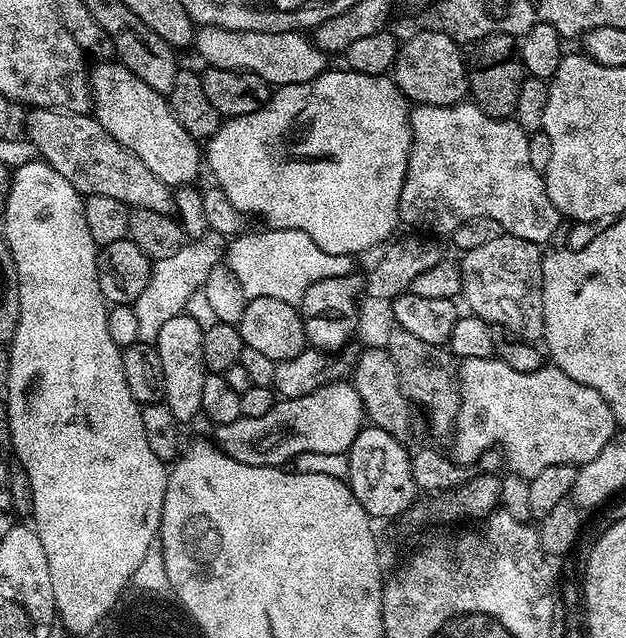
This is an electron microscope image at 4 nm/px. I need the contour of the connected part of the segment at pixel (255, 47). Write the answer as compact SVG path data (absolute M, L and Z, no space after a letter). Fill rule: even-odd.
M205 24L197 27L194 41L197 52L210 68L238 70L258 74L266 83L301 84L318 78L329 67L329 57L316 44L311 35L295 32L255 32L254 30L226 30Z

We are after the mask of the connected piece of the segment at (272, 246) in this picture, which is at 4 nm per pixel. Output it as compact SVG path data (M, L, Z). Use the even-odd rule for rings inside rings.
M274 228L263 231L245 231L226 244L226 265L238 278L249 300L278 298L278 302L299 306L306 297L306 290L314 283L335 276L353 275L353 257L322 250L322 246L318 246L310 234L302 234L302 230Z

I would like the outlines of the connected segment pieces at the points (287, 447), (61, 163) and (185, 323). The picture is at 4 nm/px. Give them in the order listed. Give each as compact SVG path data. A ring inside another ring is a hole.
M329 382L316 392L302 398L277 399L276 404L262 418L240 417L215 429L215 443L223 447L230 458L246 466L280 468L284 463L295 462L302 454L347 453L354 438L366 427L362 398L350 382Z
M33 108L28 115L28 136L39 159L45 160L74 190L87 198L92 195L116 198L130 209L145 208L171 213L174 192L163 184L126 146L122 146L98 123L95 115L74 114L59 108Z
M187 314L170 318L170 322L162 325L158 330L158 338L154 347L158 350L158 358L162 358L162 370L166 373L166 394L163 403L170 406L170 414L180 421L181 425L188 426L195 416L201 415L202 386L206 383L209 371L206 358L202 354L204 328L194 322Z

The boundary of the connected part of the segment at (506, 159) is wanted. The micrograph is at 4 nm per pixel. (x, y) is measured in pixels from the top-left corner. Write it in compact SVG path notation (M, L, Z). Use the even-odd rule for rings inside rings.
M461 102L451 104L450 106L430 106L422 104L412 108L412 134L410 143L412 149L406 152L406 167L404 169L404 185L400 191L400 220L408 223L412 230L419 230L424 234L451 234L455 228L462 226L471 220L477 220L485 216L494 222L500 224L501 229L505 233L508 232L516 240L525 240L525 245L540 246L536 244L544 244L556 232L556 227L562 223L562 217L559 210L550 202L550 194L546 194L546 186L544 185L544 177L538 170L534 170L534 162L530 162L530 146L528 145L529 133L523 132L516 125L515 119L505 118L499 120L490 114L483 112L479 104L475 102Z

